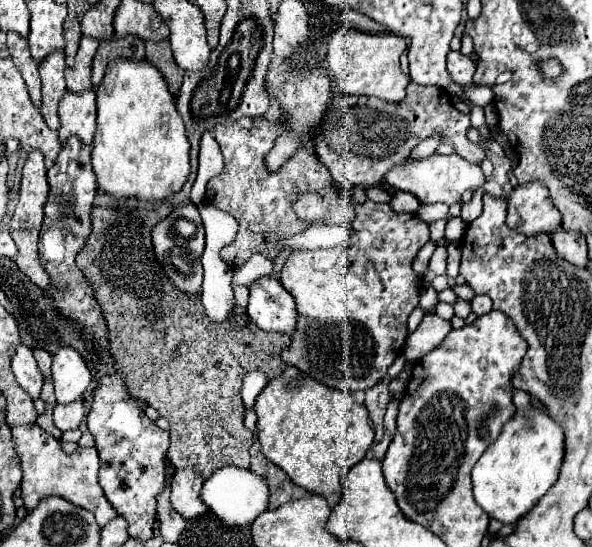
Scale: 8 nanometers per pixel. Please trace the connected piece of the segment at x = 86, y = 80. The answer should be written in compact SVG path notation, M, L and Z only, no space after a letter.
M87 35L81 37L81 45L79 51L75 55L75 65L65 69L65 81L67 81L67 89L71 91L83 91L83 89L91 89L91 61L93 55L99 47L97 39L89 39Z

